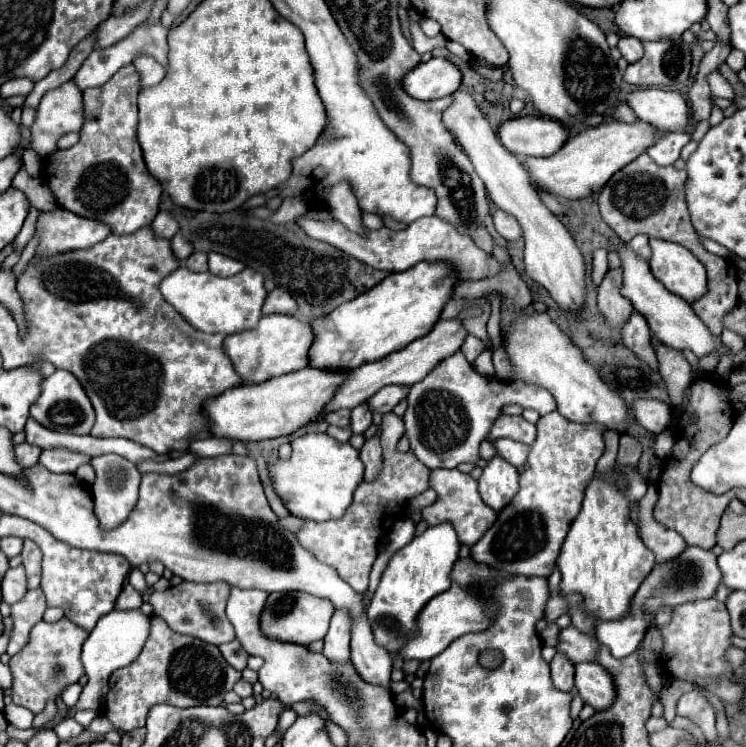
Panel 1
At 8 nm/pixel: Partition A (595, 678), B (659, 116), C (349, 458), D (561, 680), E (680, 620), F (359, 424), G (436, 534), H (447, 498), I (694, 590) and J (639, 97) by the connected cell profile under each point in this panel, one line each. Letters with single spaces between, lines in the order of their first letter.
A
B J
C
D
E
F
G
H
I

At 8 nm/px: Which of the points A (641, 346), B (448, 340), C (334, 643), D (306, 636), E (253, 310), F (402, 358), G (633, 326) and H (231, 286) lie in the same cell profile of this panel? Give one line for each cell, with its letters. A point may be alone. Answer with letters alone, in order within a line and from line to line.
A G
B F
C
D
E H

